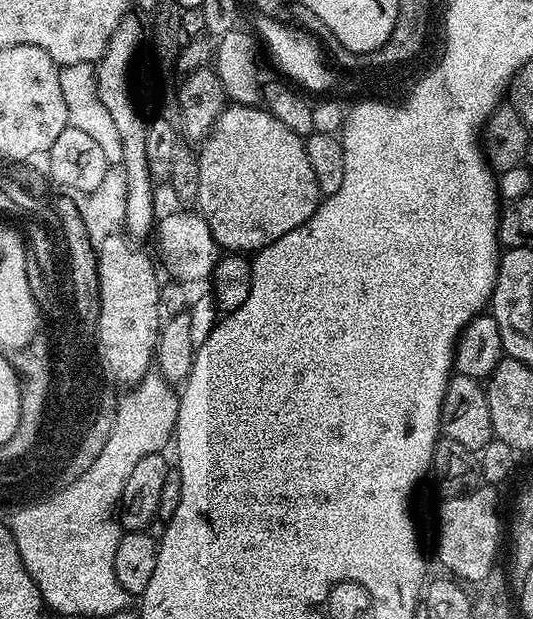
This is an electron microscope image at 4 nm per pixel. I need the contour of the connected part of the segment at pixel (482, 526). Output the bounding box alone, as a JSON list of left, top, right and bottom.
[437,484,501,584]

